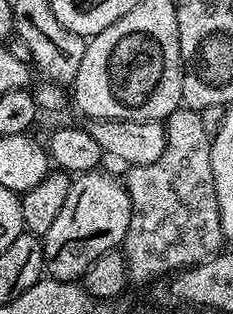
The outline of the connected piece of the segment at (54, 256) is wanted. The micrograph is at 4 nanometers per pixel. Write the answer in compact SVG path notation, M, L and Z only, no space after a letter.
M103 170L84 172L70 183L63 209L42 237L45 273L53 280L79 281L101 254L117 249L131 224L131 198L125 183Z

